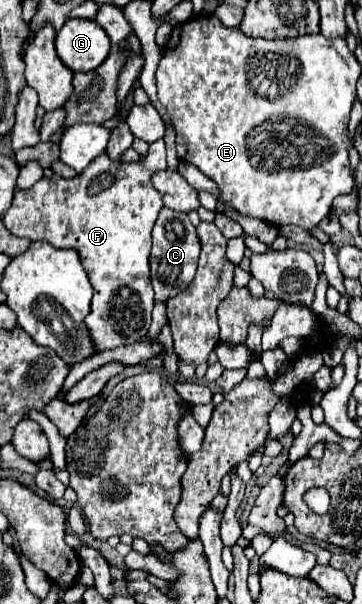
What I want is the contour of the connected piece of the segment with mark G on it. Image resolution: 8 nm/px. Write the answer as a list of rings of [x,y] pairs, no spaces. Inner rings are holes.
[[[69,18],[57,32],[55,48],[63,64],[73,72],[91,72],[107,58],[111,42],[95,20]]]

